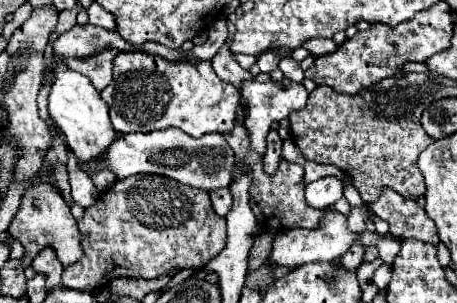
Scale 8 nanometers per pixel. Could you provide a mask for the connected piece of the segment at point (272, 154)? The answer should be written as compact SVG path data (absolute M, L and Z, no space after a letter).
M271 130L267 136L267 152L263 156L263 168L267 174L275 174L281 164L281 144L283 140L279 138L279 134Z

